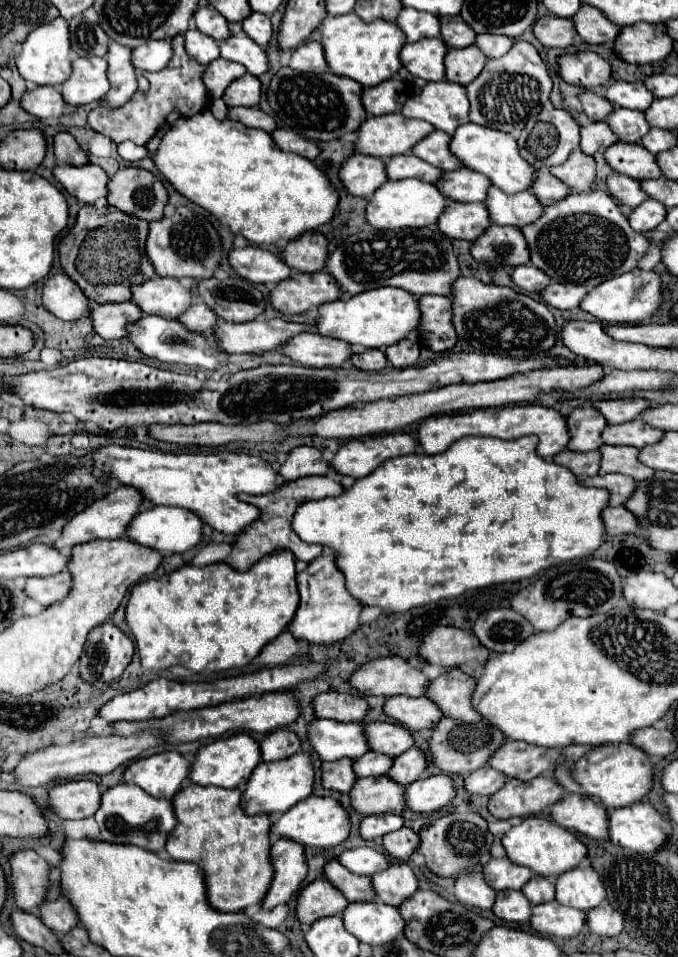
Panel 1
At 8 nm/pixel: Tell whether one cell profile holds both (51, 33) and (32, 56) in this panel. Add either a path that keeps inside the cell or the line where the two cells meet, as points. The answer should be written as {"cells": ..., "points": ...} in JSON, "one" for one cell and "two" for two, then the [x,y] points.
{"cells":"one","points":[[35,60]]}

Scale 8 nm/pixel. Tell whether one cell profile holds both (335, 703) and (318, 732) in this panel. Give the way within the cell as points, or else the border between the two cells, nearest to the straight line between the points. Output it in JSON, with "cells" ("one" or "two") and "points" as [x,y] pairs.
{"cells":"two","points":[[318,718],[332,719],[343,723],[364,722]]}

